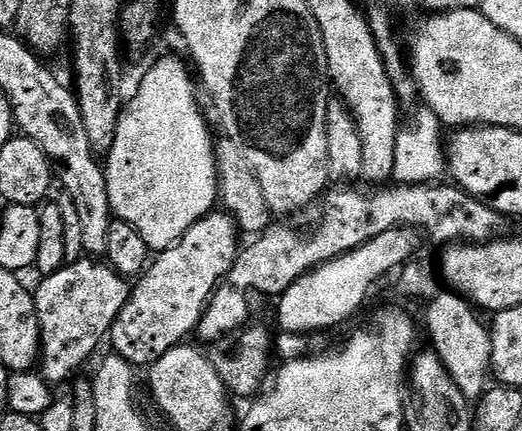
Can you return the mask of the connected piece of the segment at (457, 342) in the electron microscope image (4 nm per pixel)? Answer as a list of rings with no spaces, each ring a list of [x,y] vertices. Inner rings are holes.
[[[460,297],[438,299],[426,315],[433,350],[468,401],[481,398],[490,381],[491,339],[487,326],[480,323],[471,304]]]

